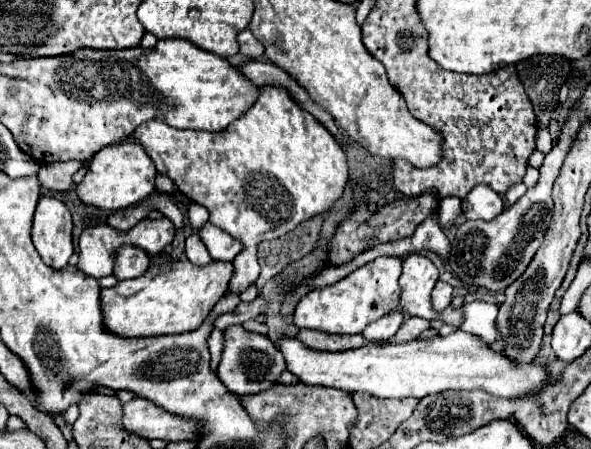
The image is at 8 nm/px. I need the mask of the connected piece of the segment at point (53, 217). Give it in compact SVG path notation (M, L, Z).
M43 197L33 217L33 243L41 259L55 269L67 265L73 255L73 223L65 203L53 197Z

